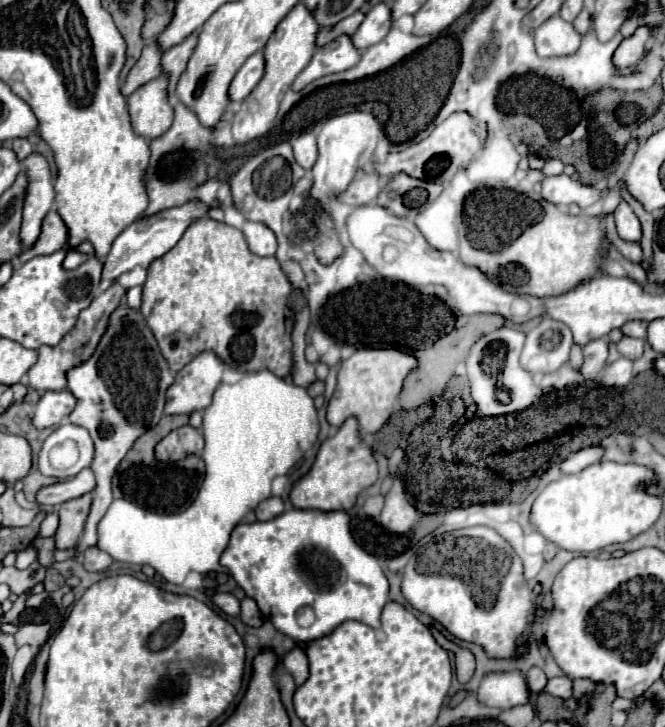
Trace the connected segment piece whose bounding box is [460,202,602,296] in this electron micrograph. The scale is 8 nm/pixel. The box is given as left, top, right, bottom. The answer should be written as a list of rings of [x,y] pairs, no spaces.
[[[544,204],[544,220],[524,228],[516,244],[508,244],[504,252],[480,252],[480,248],[462,248],[460,258],[468,266],[476,266],[488,280],[500,284],[506,292],[530,296],[558,296],[572,290],[582,280],[598,272],[596,254],[602,250],[602,222],[588,216],[570,216],[554,204]]]

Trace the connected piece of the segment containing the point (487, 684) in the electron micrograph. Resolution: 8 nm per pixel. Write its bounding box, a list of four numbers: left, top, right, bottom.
[478,672,528,708]

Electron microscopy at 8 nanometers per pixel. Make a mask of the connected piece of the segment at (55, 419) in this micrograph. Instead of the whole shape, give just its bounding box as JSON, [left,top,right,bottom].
[32,390,76,428]

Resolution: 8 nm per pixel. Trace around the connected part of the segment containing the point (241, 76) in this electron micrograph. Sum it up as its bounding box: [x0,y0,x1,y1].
[230,52,264,102]

